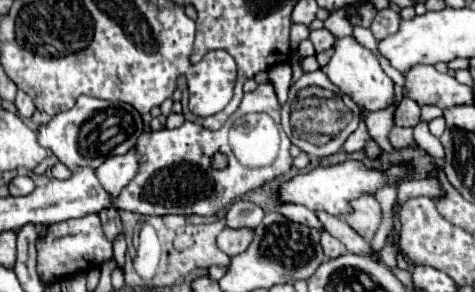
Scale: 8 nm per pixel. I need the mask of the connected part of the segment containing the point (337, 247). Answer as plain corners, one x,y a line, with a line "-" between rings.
329,232
321,234
321,246
323,246
323,252
327,258
337,258
347,252
347,248
337,238
333,238

